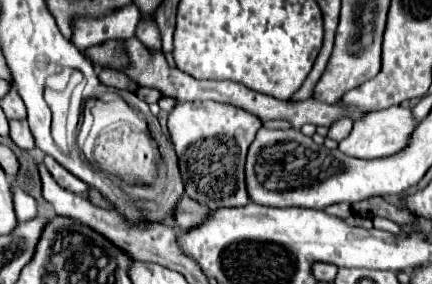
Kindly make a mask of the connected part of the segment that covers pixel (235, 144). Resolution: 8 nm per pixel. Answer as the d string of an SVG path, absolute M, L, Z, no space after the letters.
M181 102L169 114L167 124L179 158L185 194L211 210L245 206L249 202L245 190L245 156L257 130L263 126L263 120L231 104Z

